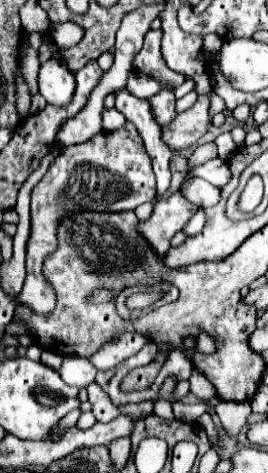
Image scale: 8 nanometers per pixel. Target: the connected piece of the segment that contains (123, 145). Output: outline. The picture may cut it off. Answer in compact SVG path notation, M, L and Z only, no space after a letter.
M131 123L111 133L97 133L87 143L63 147L51 163L49 171L35 185L31 193L31 239L26 249L26 277L19 295L21 305L29 307L35 315L51 315L55 309L55 291L45 281L41 267L43 259L55 249L57 223L61 217L75 211L127 211L141 203L155 199L155 175L151 171L151 159L143 151L143 141Z

